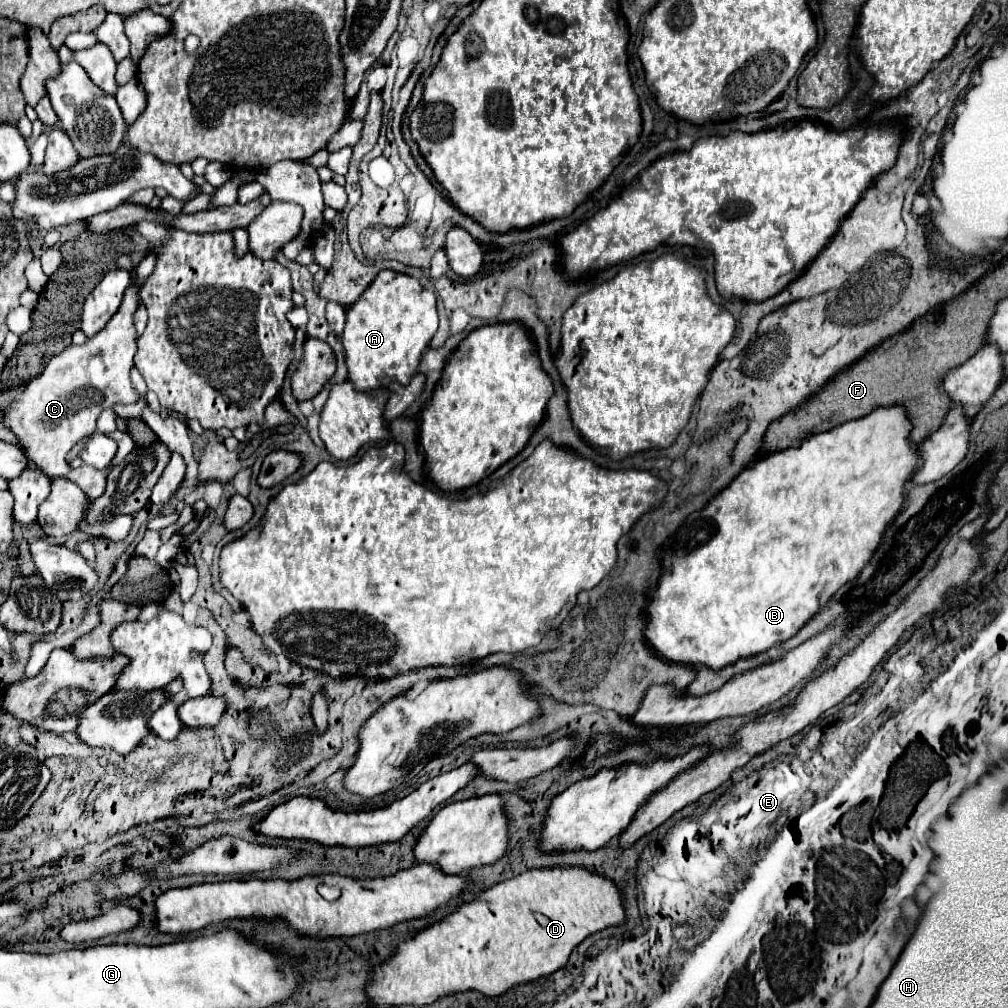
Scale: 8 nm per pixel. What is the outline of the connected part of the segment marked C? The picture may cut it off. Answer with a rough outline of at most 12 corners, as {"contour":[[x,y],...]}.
{"contour":[[141,280],[109,324],[69,344],[3,410],[39,470],[91,500],[107,472],[71,468],[69,450],[131,382]]}

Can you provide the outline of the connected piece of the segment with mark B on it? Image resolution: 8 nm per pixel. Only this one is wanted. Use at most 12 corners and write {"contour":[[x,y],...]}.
{"contour":[[877,408],[659,548],[645,638],[713,672],[857,578],[921,460]]}

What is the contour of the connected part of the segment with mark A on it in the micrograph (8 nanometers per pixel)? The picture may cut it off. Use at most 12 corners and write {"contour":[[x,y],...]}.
{"contour":[[381,270],[347,308],[349,382],[409,384],[437,296]]}

